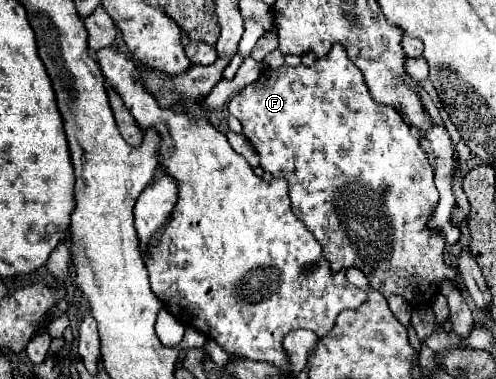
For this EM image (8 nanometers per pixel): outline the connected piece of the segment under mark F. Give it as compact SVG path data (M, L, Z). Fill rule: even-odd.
M333 45L331 51L321 57L315 59L315 63L311 67L305 65L297 65L297 67L289 67L289 65L281 65L279 69L265 69L261 73L261 77L251 83L249 87L245 87L243 91L239 91L227 105L229 113L235 115L241 125L243 125L243 135L251 141L253 149L259 153L261 163L259 167L267 173L271 173L273 177L281 177L289 183L289 197L291 197L291 209L295 215L299 215L299 219L307 225L307 229L315 235L315 239L321 243L323 247L323 255L331 265L331 271L341 271L341 269L349 269L349 267L357 267L363 271L363 275L369 279L369 287L379 291L385 299L389 299L389 295L401 295L411 307L423 307L429 305L433 295L439 293L439 287L443 281L449 283L459 283L459 269L457 267L447 267L443 261L443 249L445 249L445 241L441 235L435 235L427 229L427 219L433 215L435 205L439 201L435 183L433 183L433 169L431 163L425 157L425 151L419 145L419 137L413 133L413 129L409 131L409 125L403 121L401 113L395 107L389 105L379 105L377 101L373 101L359 69L351 63L351 59L347 57L345 49L341 45Z

